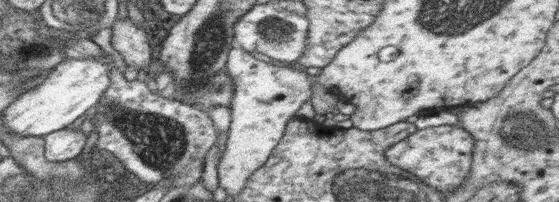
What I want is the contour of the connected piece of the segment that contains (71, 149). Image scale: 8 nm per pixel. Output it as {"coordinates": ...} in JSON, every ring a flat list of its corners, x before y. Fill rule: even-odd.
{"coordinates":[[88,125,82,129,65,128,44,137,45,157,50,162,64,162,81,157,86,144]]}

